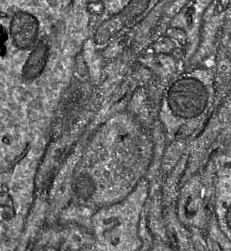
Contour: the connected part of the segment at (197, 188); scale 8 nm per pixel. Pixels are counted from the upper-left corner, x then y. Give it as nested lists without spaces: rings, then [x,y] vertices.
[[[198,174],[192,176],[181,188],[176,208],[178,219],[185,227],[207,230],[209,210],[204,199],[204,186]]]

